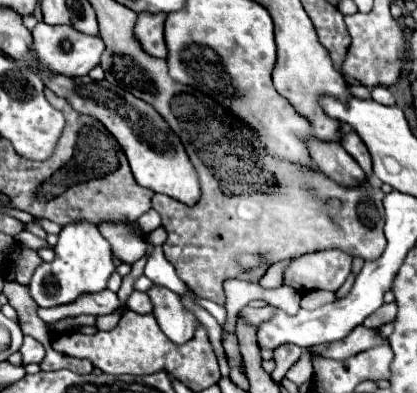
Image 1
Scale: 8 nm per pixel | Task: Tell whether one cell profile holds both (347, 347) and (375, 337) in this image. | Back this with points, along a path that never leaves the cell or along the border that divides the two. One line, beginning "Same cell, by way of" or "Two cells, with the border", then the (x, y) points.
Same cell, by way of (361, 342)

